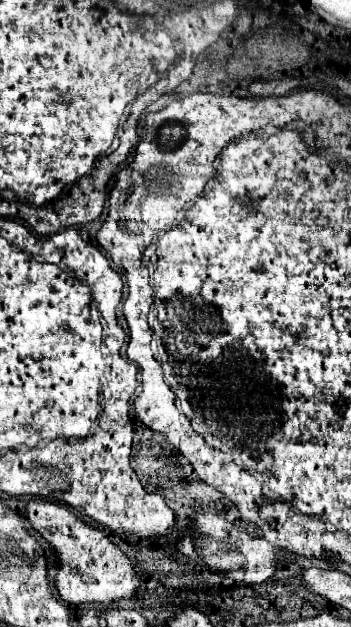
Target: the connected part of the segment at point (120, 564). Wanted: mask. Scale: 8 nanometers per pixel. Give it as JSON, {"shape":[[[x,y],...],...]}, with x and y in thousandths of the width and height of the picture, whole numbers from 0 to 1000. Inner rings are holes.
{"shape":[[[97,797],[74,810],[74,823],[91,839],[137,861],[137,868],[165,880],[171,912],[160,919],[160,935],[177,957],[199,963],[291,963],[308,967],[342,954],[376,954],[405,938],[410,925],[382,909],[376,893],[279,842],[234,833],[188,807]]]}

